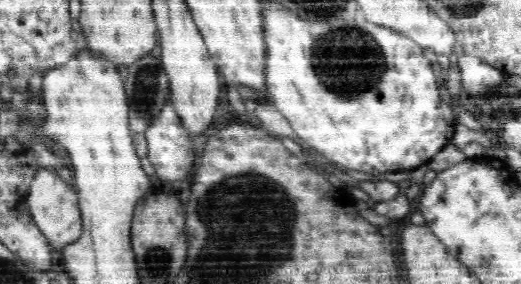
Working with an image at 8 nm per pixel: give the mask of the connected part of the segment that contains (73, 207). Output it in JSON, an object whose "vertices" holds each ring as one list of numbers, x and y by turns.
{"vertices":[[40,172,30,186,29,197,26,202,30,209,30,215,42,234,48,239,52,250,62,254,66,245,76,242,83,232,83,221,79,209,79,197,75,188,68,182,55,177,54,173]]}

